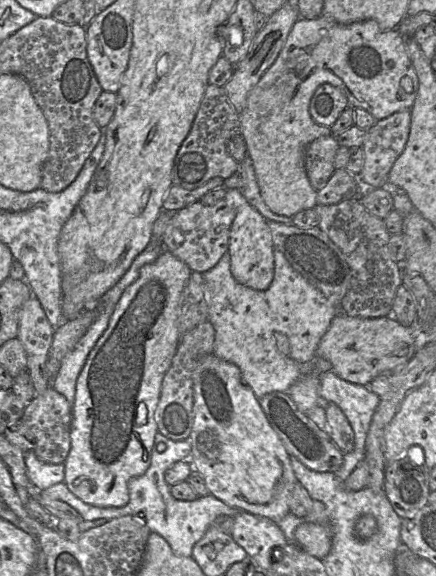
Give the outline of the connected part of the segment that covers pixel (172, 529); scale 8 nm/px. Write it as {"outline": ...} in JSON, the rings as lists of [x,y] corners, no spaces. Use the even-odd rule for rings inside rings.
{"outline":[[[159,432],[156,433],[151,451],[151,461],[147,471],[128,482],[129,502],[121,507],[121,510],[112,512],[123,516],[138,515],[145,520],[145,524],[151,533],[157,533],[163,537],[173,552],[179,556],[192,557],[194,545],[204,536],[207,529],[213,525],[215,520],[223,515],[234,516],[238,509],[228,506],[215,496],[208,494],[194,501],[182,501],[175,499],[170,486],[166,483],[165,471],[174,463],[189,459],[191,454],[191,443],[189,438],[182,441],[173,441]]]}

